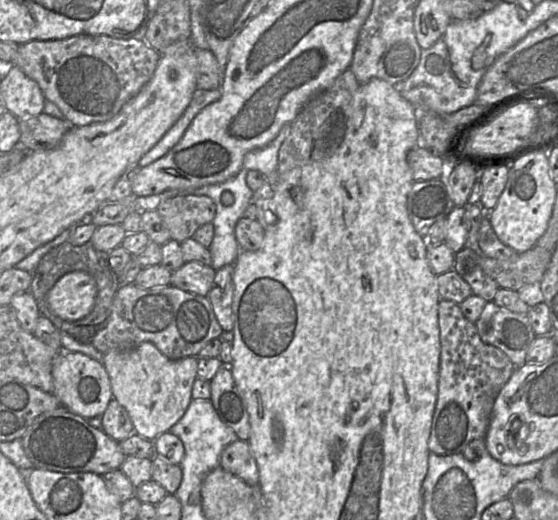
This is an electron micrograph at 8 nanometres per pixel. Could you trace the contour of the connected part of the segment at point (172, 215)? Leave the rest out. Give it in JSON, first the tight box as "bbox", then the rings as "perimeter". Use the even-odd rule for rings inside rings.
{"bbox":[157,195,215,243],"perimeter":[[[176,195],[160,202],[157,212],[168,229],[171,239],[180,243],[192,238],[196,230],[212,223],[215,205],[205,195]]]}

